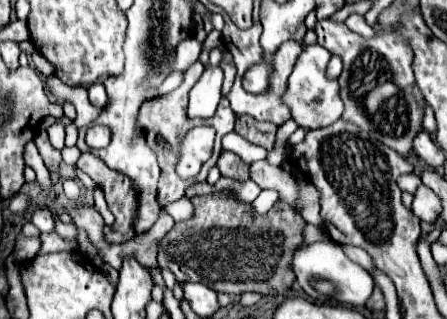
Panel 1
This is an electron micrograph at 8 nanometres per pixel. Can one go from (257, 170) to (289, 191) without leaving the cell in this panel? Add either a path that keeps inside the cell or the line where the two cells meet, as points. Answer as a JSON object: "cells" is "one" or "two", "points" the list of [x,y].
{"cells":"one","points":[[268,180]]}

